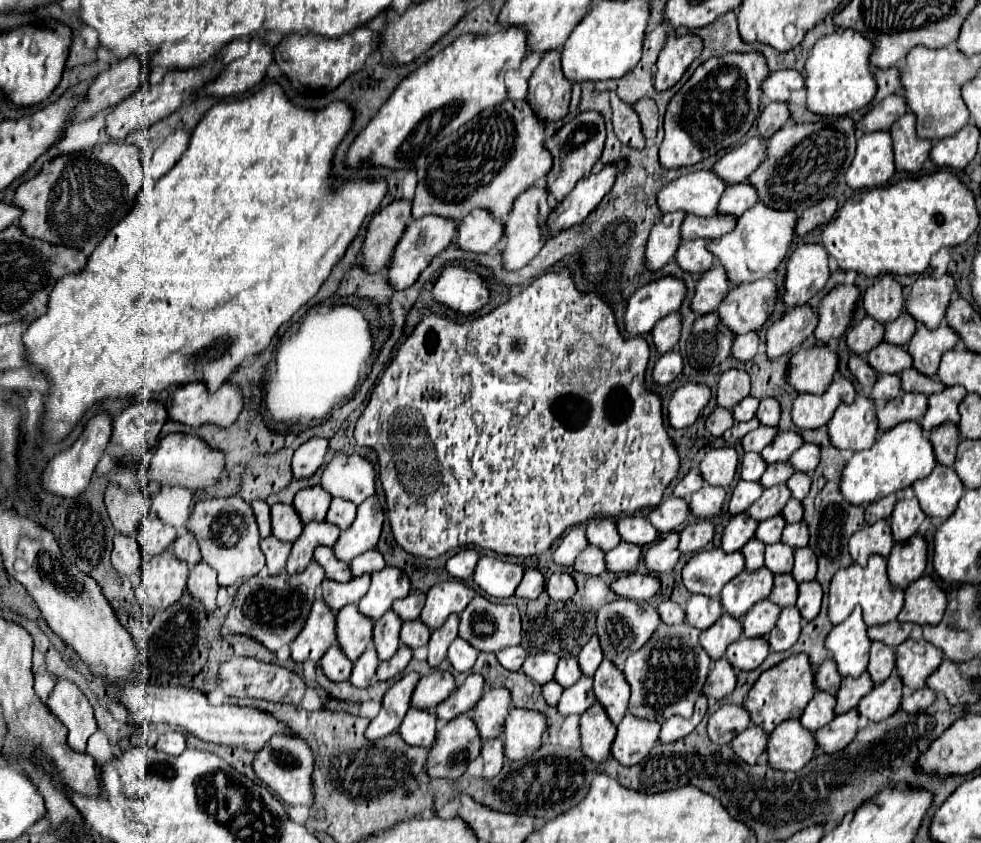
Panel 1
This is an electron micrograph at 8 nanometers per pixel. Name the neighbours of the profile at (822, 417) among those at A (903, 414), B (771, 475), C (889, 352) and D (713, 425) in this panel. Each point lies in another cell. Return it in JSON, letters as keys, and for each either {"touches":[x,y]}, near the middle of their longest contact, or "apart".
{"A":"apart","B":"apart","C":"apart","D":"apart"}

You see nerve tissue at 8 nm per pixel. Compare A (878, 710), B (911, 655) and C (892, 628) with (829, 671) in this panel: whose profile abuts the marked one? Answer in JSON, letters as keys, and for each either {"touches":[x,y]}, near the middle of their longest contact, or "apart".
{"A":"apart","B":"apart","C":"apart"}

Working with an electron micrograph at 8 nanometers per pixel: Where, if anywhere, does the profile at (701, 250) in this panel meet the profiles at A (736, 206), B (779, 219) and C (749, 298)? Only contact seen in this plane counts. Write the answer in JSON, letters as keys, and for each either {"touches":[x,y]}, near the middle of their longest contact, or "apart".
{"A":"apart","B":{"touches":[712,251]},"C":"apart"}

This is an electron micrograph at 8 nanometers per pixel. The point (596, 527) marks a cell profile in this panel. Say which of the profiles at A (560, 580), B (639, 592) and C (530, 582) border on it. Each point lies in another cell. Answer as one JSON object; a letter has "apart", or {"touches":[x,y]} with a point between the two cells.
{"A":"apart","B":"apart","C":"apart"}

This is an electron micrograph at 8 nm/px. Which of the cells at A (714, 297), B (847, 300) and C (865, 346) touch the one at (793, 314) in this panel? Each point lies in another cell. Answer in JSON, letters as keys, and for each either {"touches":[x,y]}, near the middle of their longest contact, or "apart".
{"A":"apart","B":{"touches":[817,322]},"C":"apart"}

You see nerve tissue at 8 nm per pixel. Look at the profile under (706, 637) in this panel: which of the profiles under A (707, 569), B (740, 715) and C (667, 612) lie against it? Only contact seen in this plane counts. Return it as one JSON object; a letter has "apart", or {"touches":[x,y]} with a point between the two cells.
{"A":"apart","B":"apart","C":"apart"}

